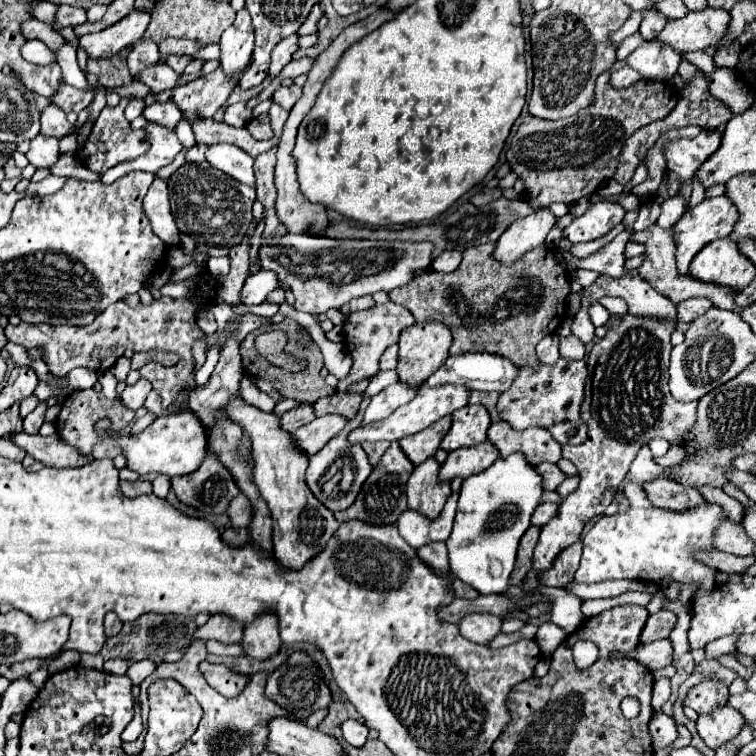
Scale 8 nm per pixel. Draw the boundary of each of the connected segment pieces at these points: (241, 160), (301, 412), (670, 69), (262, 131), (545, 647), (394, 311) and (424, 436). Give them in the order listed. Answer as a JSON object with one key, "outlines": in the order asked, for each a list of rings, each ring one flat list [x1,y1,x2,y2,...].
{"outlines":[[[230,143,212,145,206,153,206,161,240,183,256,185,254,159,250,155,244,155,244,151,240,151,236,145,230,145]],[[302,405,302,407,294,407,288,413,282,415,282,429,286,431,296,431,304,425,308,425,314,419,314,409,312,405]],[[646,41,626,59,626,65,642,75,644,81,670,81,678,71,682,55,662,43]],[[260,115,260,117,254,117,246,129,250,131,250,135,256,140,268,140,272,139,272,129,270,129,270,119,268,115]],[[552,621,542,623,540,629,538,629,538,645,540,645,540,649,542,649,542,655,544,655,544,657,550,657,550,655,556,651,556,647,558,647,566,637,568,637,568,633,566,633,564,627,560,627,560,625,552,623]],[[384,303,384,305,374,305,370,309,364,309,364,311,354,311,352,315,346,317,344,321,344,343,354,359,354,365,352,365,352,371,350,371,350,377,340,381,336,391,344,393,348,389,348,385,352,385,354,381,360,381,364,377,370,377,374,373,378,373,378,361,380,361,380,355,386,351,386,347,398,343,398,335,404,327,412,325,414,323,414,315,404,307,404,305,398,305,398,303]],[[446,415,438,419,432,427,426,427,424,431,418,431,416,435,408,435,400,439,400,447,414,465,420,465,424,459,432,457,438,451,450,425,452,425,452,415]]]}

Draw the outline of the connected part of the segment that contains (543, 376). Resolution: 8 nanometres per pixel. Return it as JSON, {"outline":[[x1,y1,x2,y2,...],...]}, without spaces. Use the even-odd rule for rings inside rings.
{"outline":[[562,357,554,365,540,365,538,369,520,367,514,385,500,395,498,411,512,429,542,427,548,429,560,445,580,445,584,443,588,431,580,417,586,377,586,361,568,361]]}

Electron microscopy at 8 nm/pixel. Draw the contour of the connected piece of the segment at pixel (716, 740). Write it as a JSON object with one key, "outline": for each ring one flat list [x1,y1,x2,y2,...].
{"outline":[[726,703,708,715,700,715,696,721,696,729,698,735,706,741,706,745,718,749,722,743,734,739,744,723,744,715]]}

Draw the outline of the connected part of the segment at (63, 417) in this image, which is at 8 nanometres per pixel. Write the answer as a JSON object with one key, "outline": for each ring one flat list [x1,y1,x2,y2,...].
{"outline":[[82,389,82,391,70,393,66,397,66,401,62,403,62,411,60,411,58,419,56,419,56,429,58,429,60,437,68,445,76,447,82,455,90,455,92,453,92,447,98,443,98,435,94,433,94,423,98,419,102,419,102,417,110,417,114,431,120,433,122,429,126,429,134,421,136,413,132,409,124,407,120,399,106,399,102,393,98,393,94,389]]}

